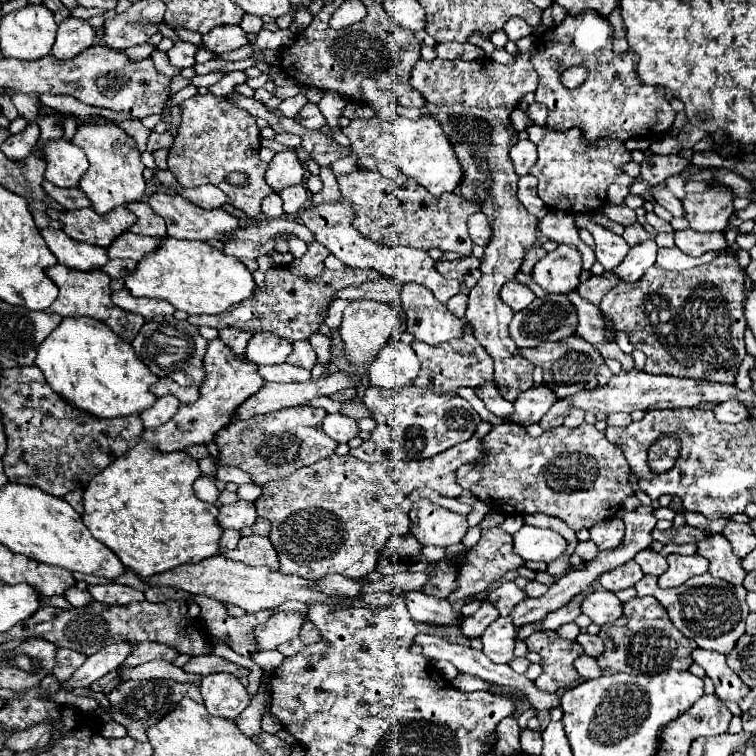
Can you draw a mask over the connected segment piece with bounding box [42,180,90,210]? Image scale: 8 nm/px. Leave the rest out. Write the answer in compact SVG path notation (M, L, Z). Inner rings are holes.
M44 180L42 182L42 188L44 188L44 192L50 196L50 198L54 198L58 204L62 204L66 210L70 210L70 208L86 208L86 206L90 206L90 200L86 198L86 194L80 190L80 188L60 188L60 186L54 186L54 184L50 184L48 180Z

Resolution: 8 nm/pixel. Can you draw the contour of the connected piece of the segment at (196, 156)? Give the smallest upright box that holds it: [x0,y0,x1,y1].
[168,94,274,218]

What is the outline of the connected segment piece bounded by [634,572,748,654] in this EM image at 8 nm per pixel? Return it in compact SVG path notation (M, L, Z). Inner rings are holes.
M706 572L706 574L686 580L682 586L672 588L672 590L662 590L658 586L658 576L646 574L642 580L636 582L634 588L636 588L638 596L654 596L656 600L660 600L660 604L666 608L670 620L674 622L674 626L684 636L696 640L698 648L718 650L718 652L726 654L726 652L730 652L730 648L734 648L736 640L744 634L746 616L748 616L744 586L734 586L734 584L714 578L714 576L710 576L710 572Z

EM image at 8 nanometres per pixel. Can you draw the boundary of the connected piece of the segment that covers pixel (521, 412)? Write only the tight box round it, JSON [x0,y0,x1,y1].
[508,384,558,426]

